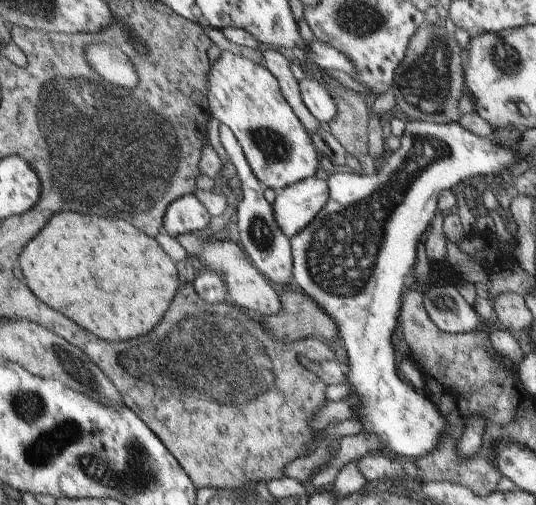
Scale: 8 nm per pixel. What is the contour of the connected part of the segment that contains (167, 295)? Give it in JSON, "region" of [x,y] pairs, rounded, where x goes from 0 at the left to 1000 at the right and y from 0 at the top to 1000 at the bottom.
{"region":[[[140,418],[103,424],[88,450],[43,497],[39,527],[60,576],[95,608],[196,675],[226,677],[276,661],[310,628],[308,616],[332,580],[334,549],[319,509],[300,485],[246,444],[222,432],[185,430]]]}

